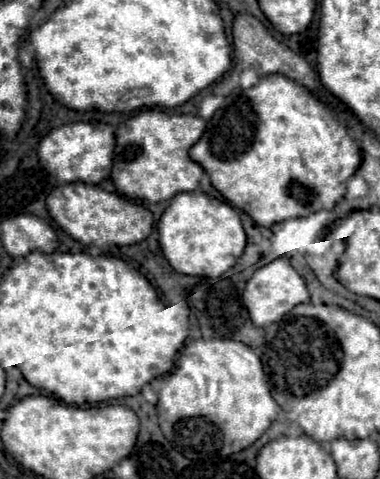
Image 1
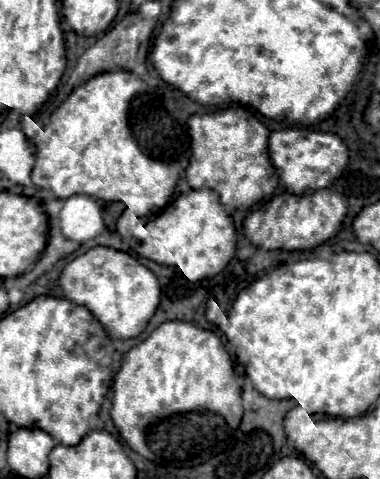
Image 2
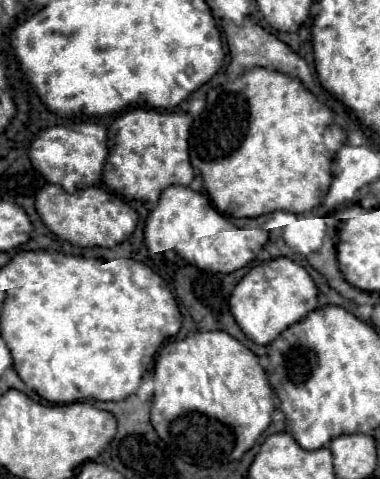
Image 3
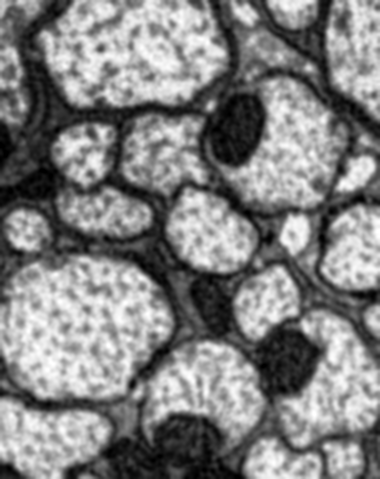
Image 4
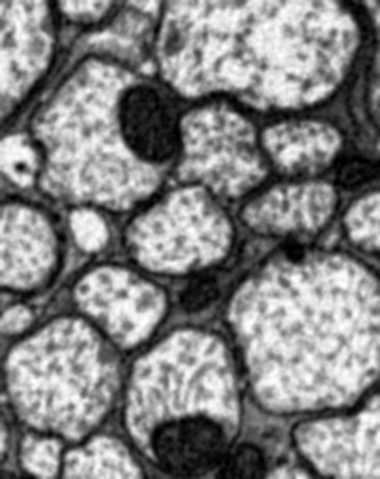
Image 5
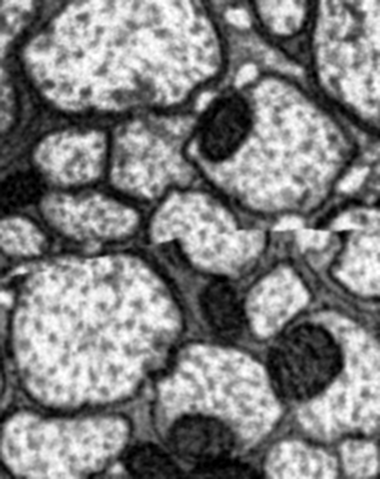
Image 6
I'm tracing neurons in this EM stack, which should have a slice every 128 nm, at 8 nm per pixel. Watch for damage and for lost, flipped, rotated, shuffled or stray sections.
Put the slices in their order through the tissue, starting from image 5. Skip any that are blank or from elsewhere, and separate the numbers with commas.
5, 2, 3, 4, 6, 1

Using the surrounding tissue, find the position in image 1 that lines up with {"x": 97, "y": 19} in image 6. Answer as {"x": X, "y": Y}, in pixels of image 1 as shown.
{"x": 98, "y": 19}

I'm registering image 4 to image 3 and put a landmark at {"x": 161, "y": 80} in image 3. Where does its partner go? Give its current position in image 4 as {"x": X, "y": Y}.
{"x": 169, "y": 78}

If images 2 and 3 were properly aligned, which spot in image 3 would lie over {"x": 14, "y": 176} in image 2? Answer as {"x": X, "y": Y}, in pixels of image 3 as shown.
{"x": 348, "y": 188}

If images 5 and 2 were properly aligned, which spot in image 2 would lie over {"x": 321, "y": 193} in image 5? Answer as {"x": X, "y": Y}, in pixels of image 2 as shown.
{"x": 331, "y": 200}

